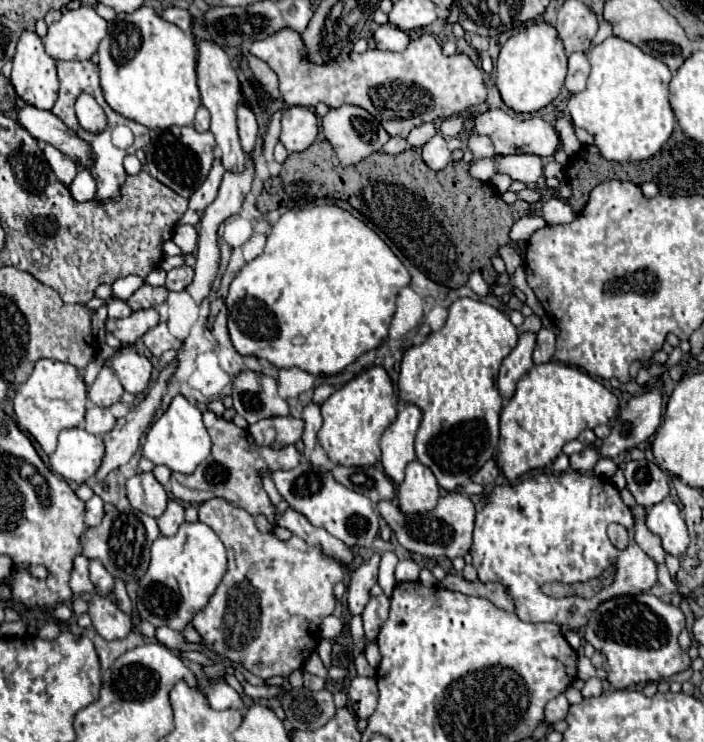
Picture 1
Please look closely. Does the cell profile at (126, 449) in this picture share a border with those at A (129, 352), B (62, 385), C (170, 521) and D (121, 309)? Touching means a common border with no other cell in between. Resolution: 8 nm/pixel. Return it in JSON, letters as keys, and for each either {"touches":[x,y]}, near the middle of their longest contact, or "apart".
{"A":{"touches":[145,391]},"B":"apart","C":"apart","D":"apart"}

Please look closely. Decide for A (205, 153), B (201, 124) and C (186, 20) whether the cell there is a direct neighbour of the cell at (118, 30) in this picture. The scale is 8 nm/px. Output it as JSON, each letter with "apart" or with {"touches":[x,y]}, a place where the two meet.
{"A":{"touches":[172,124]},"B":{"touches":[195,114]},"C":{"touches":[175,24]}}

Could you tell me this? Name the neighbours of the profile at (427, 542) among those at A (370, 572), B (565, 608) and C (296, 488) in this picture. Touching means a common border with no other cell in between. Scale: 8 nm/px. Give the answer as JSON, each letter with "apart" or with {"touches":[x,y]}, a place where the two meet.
{"A":"apart","B":{"touches":[472,532]},"C":{"touches":[377,511]}}

